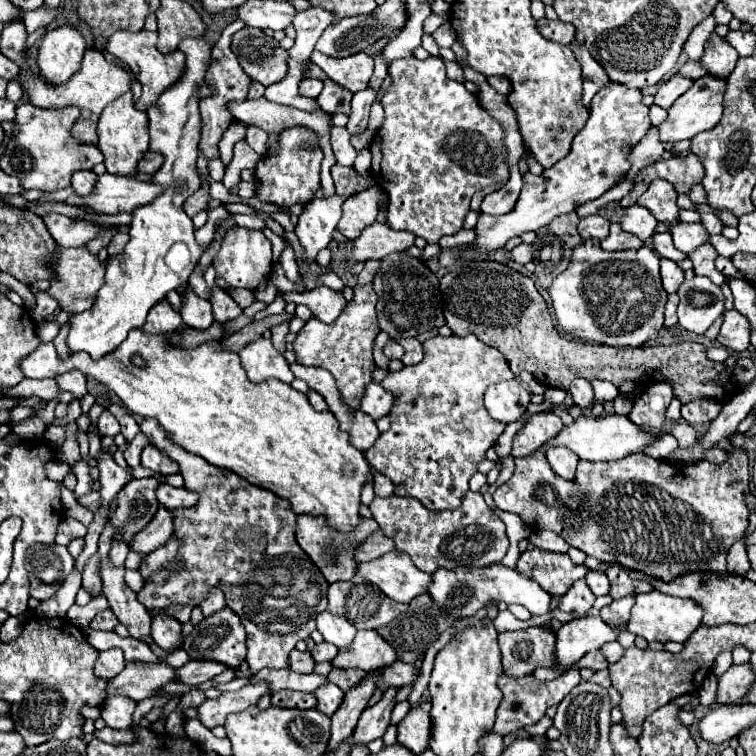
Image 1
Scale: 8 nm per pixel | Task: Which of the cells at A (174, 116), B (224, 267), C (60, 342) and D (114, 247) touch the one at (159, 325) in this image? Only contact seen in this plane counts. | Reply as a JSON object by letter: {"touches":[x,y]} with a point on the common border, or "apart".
{"A":{"touches":[150,309]},"B":"apart","C":"apart","D":"apart"}

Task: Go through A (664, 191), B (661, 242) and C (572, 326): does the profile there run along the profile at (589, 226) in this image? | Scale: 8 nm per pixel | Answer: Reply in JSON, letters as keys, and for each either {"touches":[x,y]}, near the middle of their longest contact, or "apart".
{"A":"apart","B":"apart","C":{"touches":[591,238]}}

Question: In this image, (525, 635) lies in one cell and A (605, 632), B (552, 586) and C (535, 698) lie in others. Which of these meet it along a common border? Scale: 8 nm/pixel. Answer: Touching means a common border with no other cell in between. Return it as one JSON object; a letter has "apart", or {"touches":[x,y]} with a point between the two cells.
{"A":{"touches":[554,650]},"B":"apart","C":{"touches":[516,678]}}

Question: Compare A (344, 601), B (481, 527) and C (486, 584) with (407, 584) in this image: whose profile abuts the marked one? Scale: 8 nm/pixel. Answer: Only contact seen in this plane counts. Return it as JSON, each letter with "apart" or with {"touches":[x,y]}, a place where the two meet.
{"A":{"touches":[381,590]},"B":{"touches":[413,562]},"C":{"touches":[430,582]}}

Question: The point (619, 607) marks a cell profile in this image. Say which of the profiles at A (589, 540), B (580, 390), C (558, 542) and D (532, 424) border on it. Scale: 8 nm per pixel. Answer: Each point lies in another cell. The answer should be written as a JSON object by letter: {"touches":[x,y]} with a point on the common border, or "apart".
{"A":"apart","B":"apart","C":"apart","D":"apart"}

